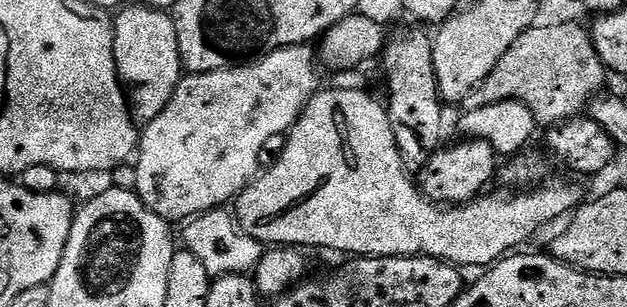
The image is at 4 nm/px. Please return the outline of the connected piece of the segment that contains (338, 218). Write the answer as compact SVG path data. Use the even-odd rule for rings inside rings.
M344 87L341 91L317 90L312 100L305 105L300 120L295 123L291 131L287 132L283 140L284 148L276 159L276 164L268 172L257 174L240 192L234 203L234 218L240 224L240 228L250 237L254 237L265 245L279 245L282 247L325 247L328 251L345 251L348 257L375 257L378 255L410 255L413 257L427 257L430 259L441 259L443 263L451 263L457 268L480 267L488 269L497 261L505 258L509 253L515 252L539 227L544 227L559 211L564 211L568 206L571 208L572 195L568 191L540 191L544 189L532 189L527 193L504 193L508 195L491 195L485 193L471 203L463 205L440 205L432 203L422 194L417 180L404 167L402 157L398 153L398 141L394 141L394 129L390 129L390 117L388 108L383 102L380 103L372 95L364 91L351 91Z

